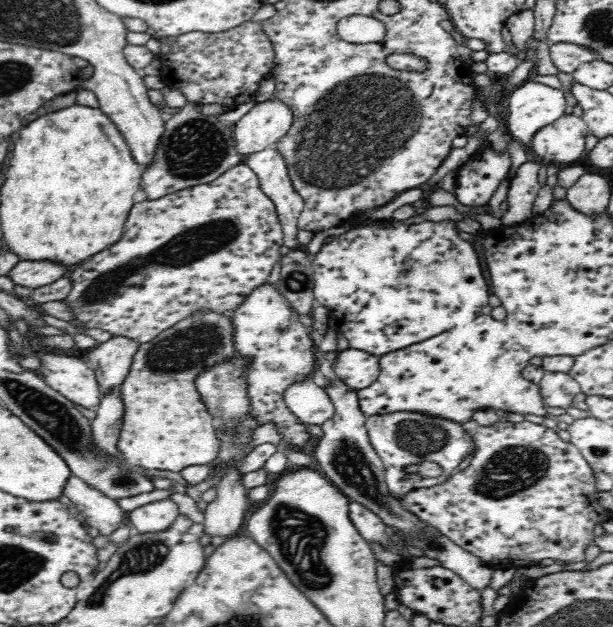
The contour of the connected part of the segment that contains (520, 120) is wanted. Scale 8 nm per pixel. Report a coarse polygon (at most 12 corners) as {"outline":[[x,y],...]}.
{"outline":[[535,80],[515,88],[505,129],[524,148],[567,111],[562,90]]}

